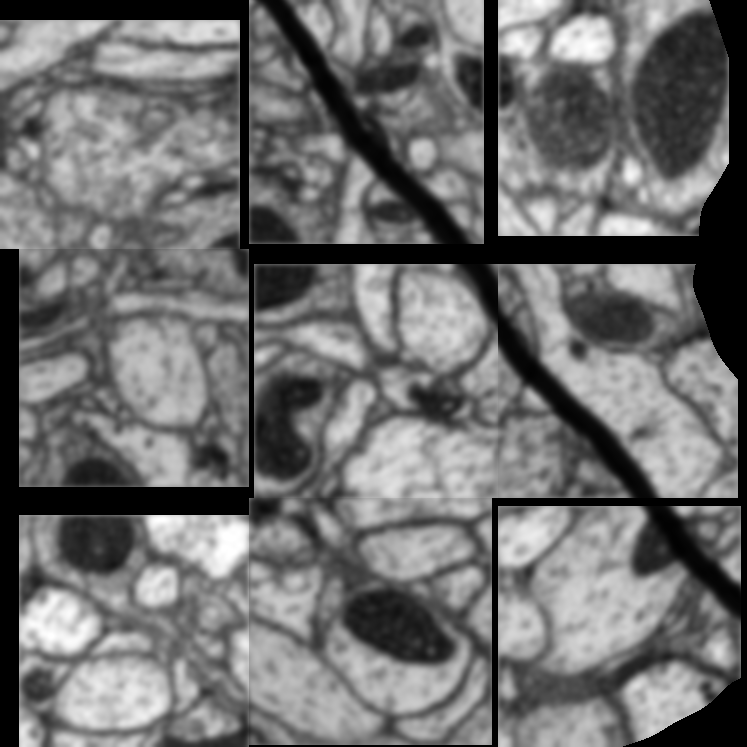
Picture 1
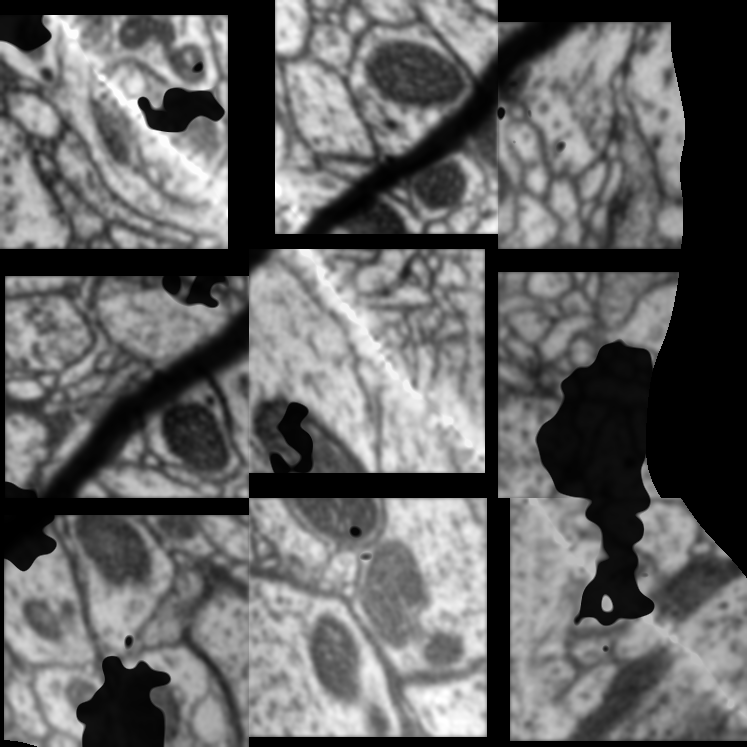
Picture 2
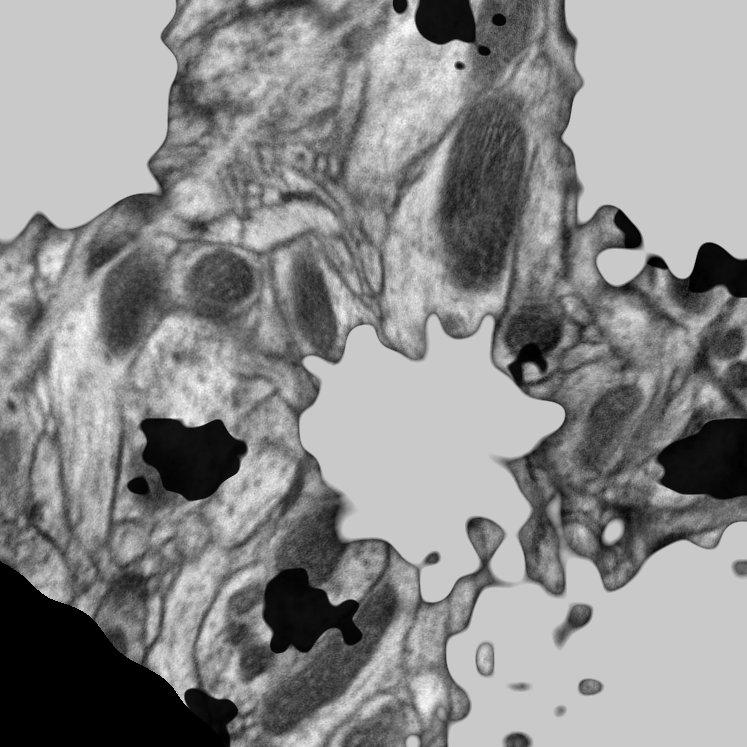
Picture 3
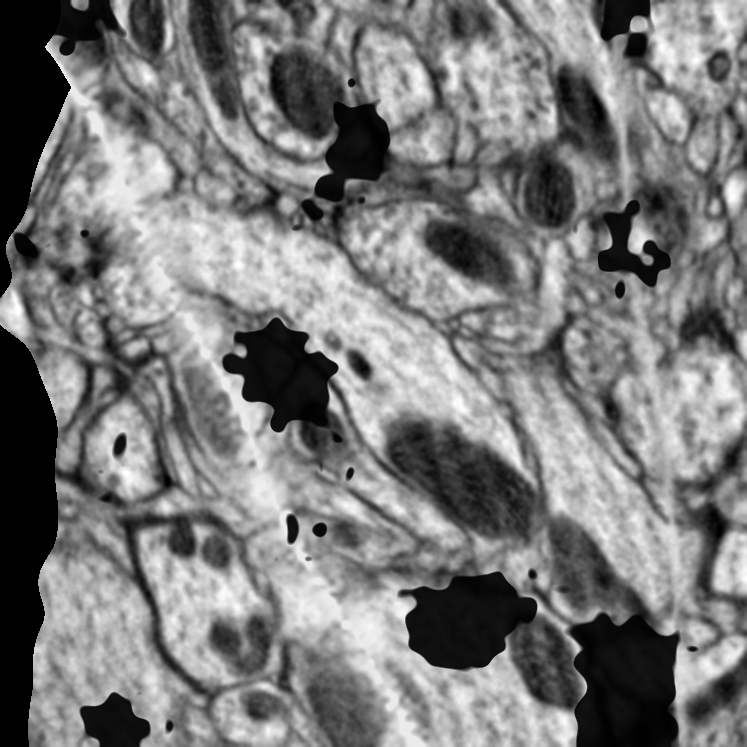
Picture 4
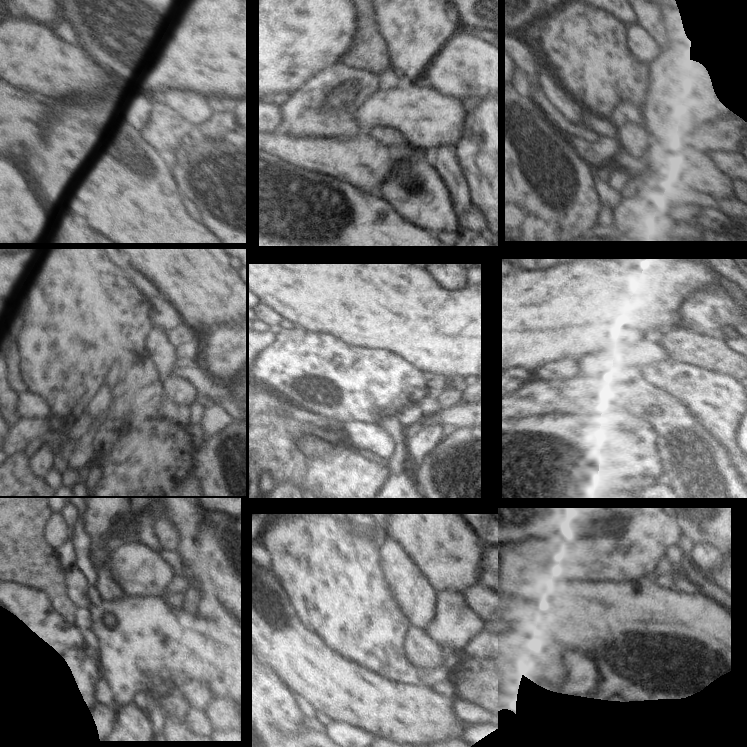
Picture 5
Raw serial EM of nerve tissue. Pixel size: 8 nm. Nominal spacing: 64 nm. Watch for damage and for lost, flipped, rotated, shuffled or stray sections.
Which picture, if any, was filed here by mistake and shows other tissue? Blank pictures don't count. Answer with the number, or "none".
1

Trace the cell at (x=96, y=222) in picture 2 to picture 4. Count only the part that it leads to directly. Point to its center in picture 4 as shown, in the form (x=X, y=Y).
(x=187, y=160)

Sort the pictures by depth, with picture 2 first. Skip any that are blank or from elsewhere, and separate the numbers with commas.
2, 3, 4, 5

